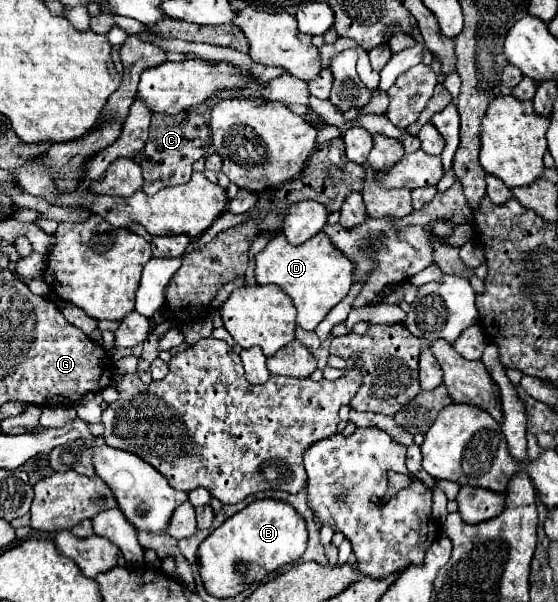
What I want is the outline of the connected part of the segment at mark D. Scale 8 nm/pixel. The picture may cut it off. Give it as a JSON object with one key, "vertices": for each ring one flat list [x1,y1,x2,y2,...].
{"vertices":[[321,231,303,245,291,245,283,233,275,235,263,251,255,257,255,279,259,285,277,285,287,293,297,309,297,325,305,331,313,331,327,313,349,293,353,285,355,267,337,267,337,249,331,245,329,237]]}

